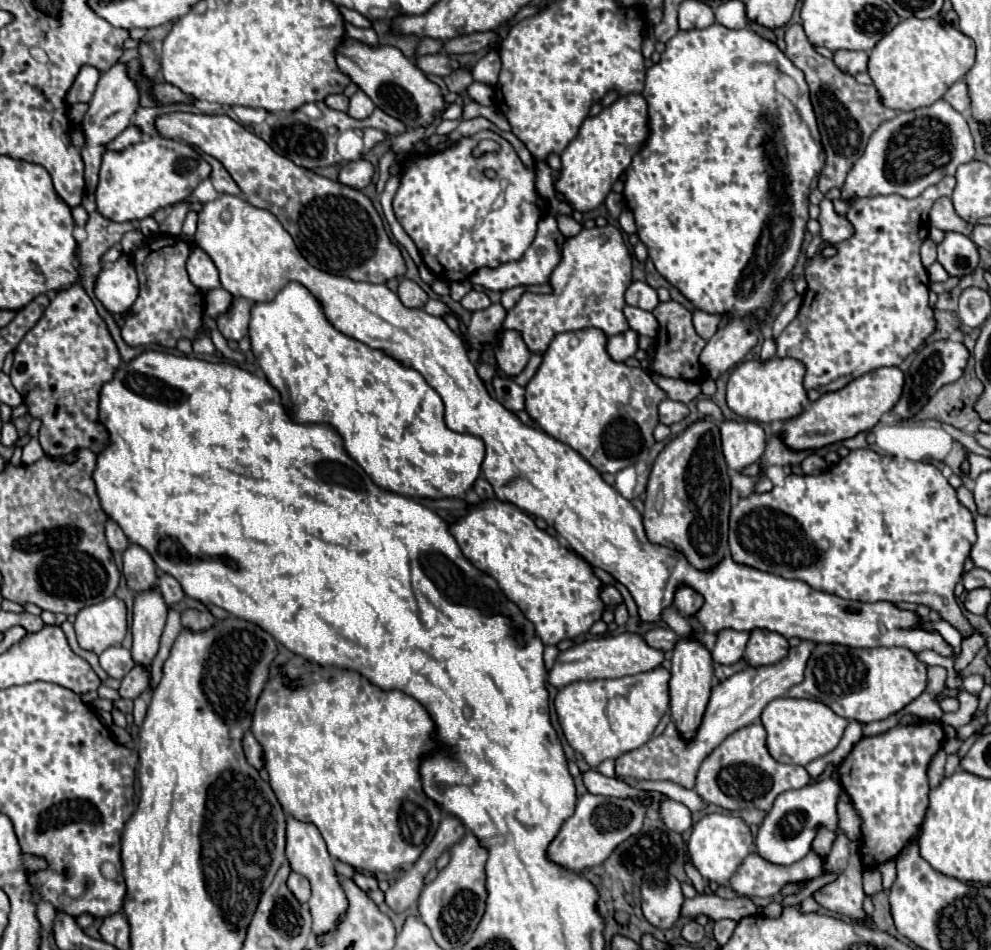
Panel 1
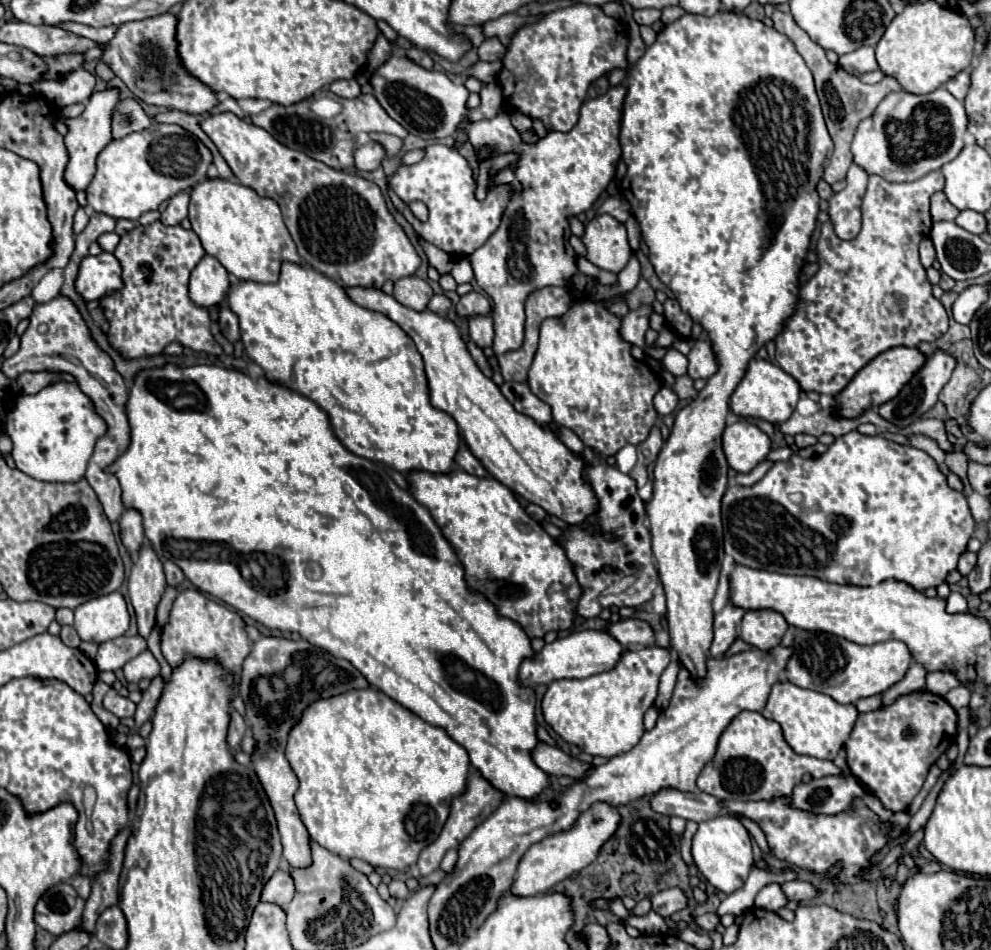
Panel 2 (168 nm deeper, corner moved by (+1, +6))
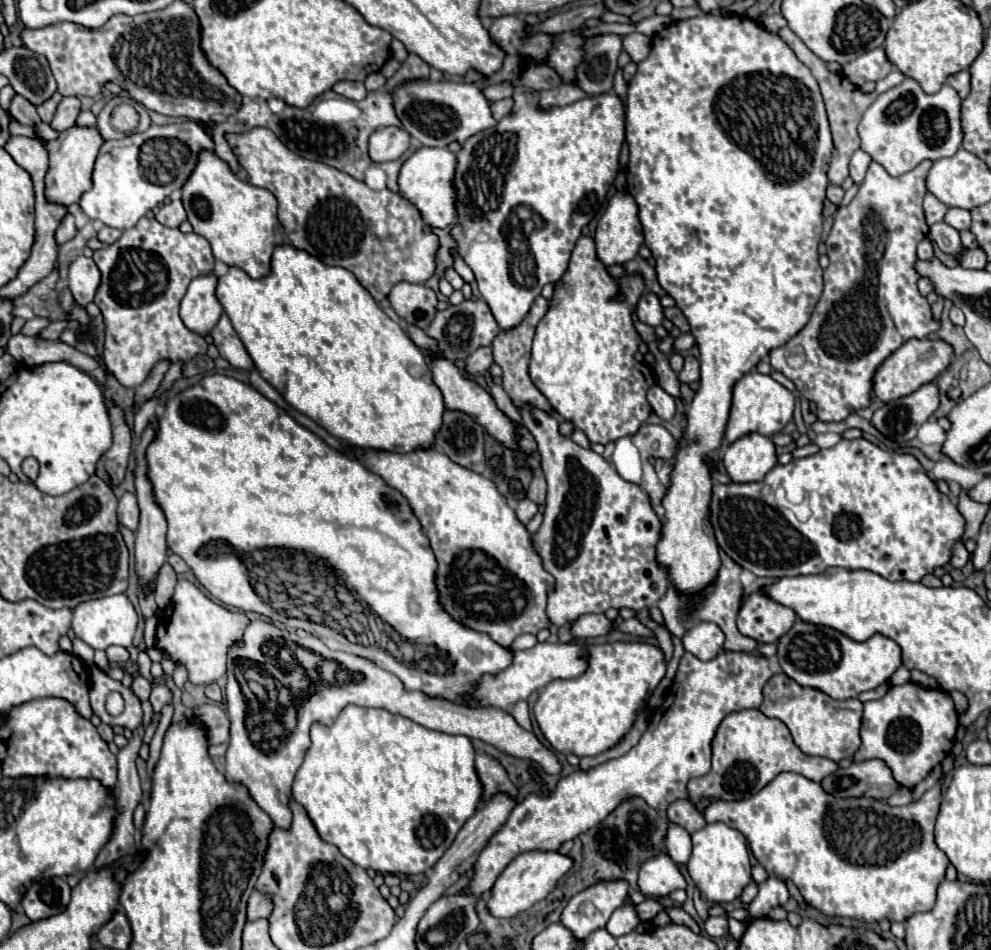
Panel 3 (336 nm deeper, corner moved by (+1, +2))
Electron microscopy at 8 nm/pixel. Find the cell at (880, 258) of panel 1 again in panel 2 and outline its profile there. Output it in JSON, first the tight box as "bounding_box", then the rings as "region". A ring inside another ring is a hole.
{"bounding_box":[775,171,947,395],"region":[[[933,171],[913,183],[889,183],[871,175],[861,205],[863,227],[859,235],[843,241],[835,235],[831,223],[823,223],[817,241],[819,271],[799,289],[795,313],[775,337],[775,359],[779,367],[793,375],[803,391],[837,395],[879,353],[893,347],[917,347],[921,341],[935,341],[947,331],[947,313],[939,299],[933,297],[925,267],[919,261],[919,243],[931,231],[929,199],[935,191],[943,191],[943,187],[945,177],[941,171]]]}

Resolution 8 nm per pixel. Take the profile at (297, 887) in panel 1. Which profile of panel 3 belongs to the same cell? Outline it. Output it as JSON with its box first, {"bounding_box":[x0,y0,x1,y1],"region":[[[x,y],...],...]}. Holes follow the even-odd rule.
{"bounding_box":[247,891,273,921],"region":[[[253,891],[249,901],[247,901],[247,921],[255,921],[255,919],[267,919],[269,911],[273,909],[273,905],[269,903],[269,899],[265,899],[265,895]]]}

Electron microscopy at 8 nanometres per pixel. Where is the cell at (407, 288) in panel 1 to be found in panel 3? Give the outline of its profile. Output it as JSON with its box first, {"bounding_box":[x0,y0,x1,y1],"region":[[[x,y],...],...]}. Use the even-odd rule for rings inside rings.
{"bounding_box":[389,283,437,329],"region":[[[397,283],[389,293],[391,307],[407,325],[427,329],[437,313],[437,295],[433,289],[417,283]]]}

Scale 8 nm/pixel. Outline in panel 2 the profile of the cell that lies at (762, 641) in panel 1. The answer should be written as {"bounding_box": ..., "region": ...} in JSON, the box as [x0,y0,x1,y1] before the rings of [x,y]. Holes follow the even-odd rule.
{"bounding_box":[739,611,787,651],"region":[[[747,611],[739,627],[739,637],[761,651],[769,651],[781,643],[787,627],[785,619],[775,611]]]}

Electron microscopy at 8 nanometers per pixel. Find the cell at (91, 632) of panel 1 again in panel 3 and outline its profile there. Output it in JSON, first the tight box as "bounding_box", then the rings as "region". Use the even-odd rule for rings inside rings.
{"bounding_box":[73,593,137,649],"region":[[[125,593],[91,599],[91,601],[79,603],[73,609],[73,631],[81,641],[91,645],[93,649],[107,649],[111,645],[129,647],[133,641],[135,629],[137,629],[137,613]]]}

